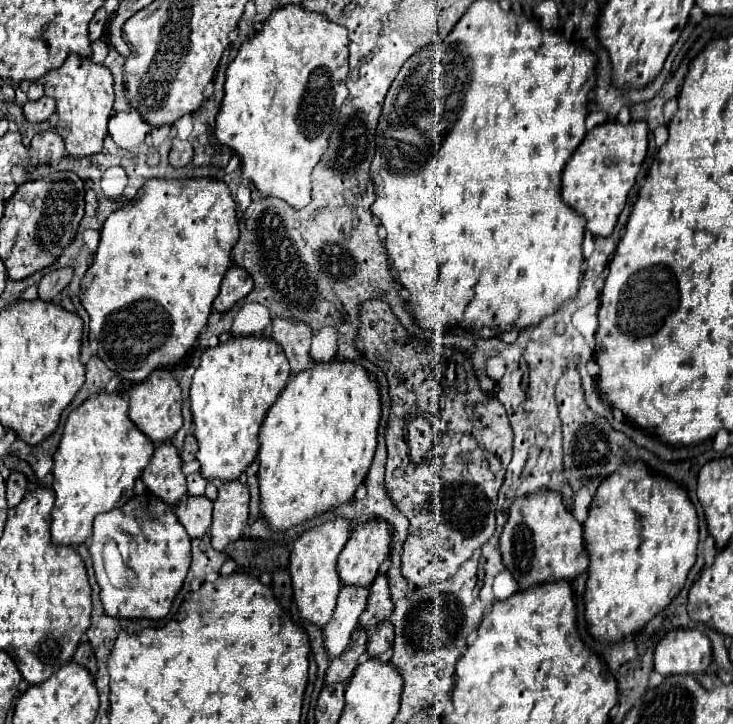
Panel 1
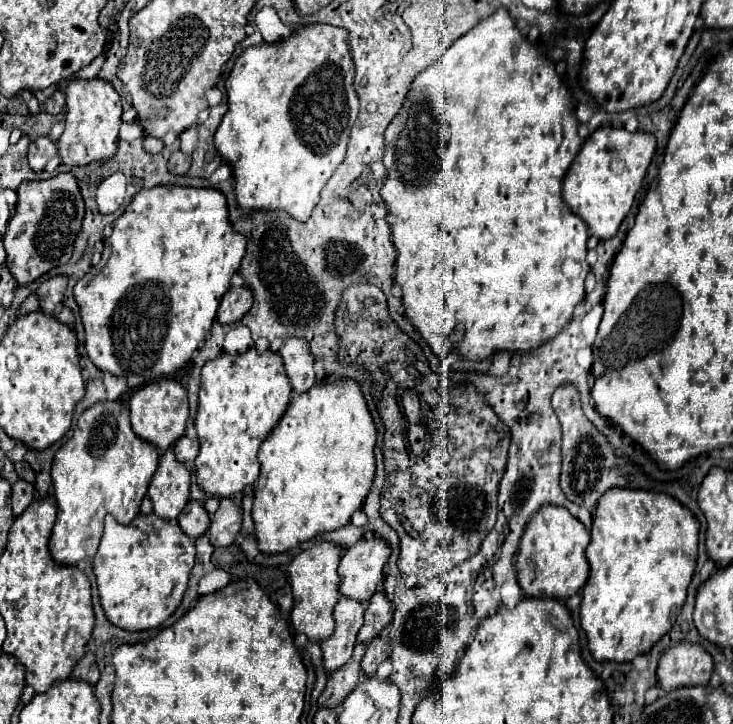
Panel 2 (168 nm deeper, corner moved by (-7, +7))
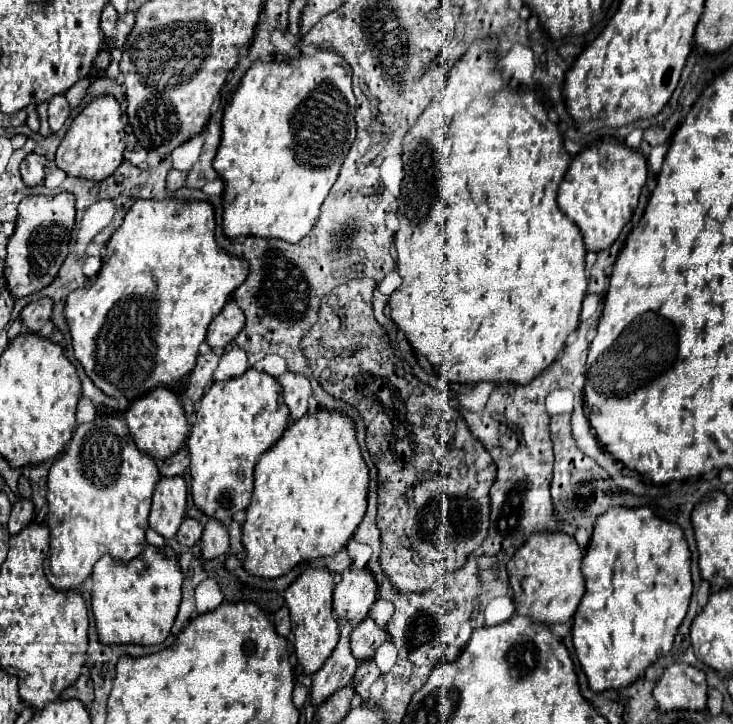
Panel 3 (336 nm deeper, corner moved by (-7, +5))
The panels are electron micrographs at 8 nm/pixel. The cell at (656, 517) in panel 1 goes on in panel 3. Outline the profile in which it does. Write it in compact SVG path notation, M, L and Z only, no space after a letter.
M612 507L594 523L594 533L582 559L582 573L586 577L586 593L572 625L578 661L594 691L628 687L644 675L650 663L670 651L678 627L686 617L692 579L690 549L684 531L680 525L656 517L648 507Z

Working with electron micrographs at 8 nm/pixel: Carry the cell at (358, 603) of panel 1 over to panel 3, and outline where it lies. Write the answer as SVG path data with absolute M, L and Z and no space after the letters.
M340 619L340 641L328 661L312 675L312 701L322 703L328 695L336 693L340 687L348 685L354 677L358 661L350 651L350 633L354 625Z

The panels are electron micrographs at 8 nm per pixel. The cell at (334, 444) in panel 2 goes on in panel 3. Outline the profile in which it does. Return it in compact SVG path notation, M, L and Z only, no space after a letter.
M318 407L312 415L304 415L302 419L292 421L284 435L258 459L254 469L254 495L242 525L246 571L260 577L280 577L296 563L334 555L340 551L366 513L368 479L370 471L362 459L352 417L340 411Z

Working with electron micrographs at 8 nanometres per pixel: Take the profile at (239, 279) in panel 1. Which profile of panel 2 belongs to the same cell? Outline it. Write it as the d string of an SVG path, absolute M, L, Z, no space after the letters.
M230 287L228 293L222 297L216 321L220 325L230 325L242 319L242 315L252 307L252 293L250 289L242 287Z

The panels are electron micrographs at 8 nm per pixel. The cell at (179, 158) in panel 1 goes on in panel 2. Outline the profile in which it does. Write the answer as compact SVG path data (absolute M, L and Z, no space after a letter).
M182 151L172 153L170 161L168 161L168 171L174 175L184 175L190 169L190 157L184 155Z

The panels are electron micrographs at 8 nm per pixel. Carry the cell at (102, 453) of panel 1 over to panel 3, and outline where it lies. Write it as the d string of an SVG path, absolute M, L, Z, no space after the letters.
M98 415L94 421L78 425L64 455L56 459L48 473L48 527L50 527L50 557L44 565L48 581L64 591L64 589L78 589L82 581L92 573L94 563L104 555L110 553L122 561L134 559L142 551L142 543L146 527L148 527L148 513L150 513L150 499L154 493L156 483L160 481L160 471L152 455L140 451L130 437L126 421L120 415Z

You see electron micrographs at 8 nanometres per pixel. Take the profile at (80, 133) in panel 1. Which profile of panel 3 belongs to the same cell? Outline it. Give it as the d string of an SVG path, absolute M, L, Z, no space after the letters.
M100 95L92 99L72 121L70 129L66 131L58 151L56 151L56 165L74 177L86 177L92 181L102 181L122 163L124 155L124 123L120 103L112 95Z

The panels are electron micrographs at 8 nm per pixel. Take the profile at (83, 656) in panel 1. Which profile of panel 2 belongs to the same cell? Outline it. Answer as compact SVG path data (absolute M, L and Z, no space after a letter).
M86 653L84 659L76 665L76 669L72 671L70 675L72 679L78 679L78 681L88 681L90 685L96 685L98 677L100 677L100 671L98 671L98 665L96 665L96 659L92 653Z

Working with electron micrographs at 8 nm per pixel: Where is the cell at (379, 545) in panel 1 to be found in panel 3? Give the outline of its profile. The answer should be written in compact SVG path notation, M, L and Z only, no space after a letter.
M350 567L342 573L342 581L334 587L334 611L340 619L358 625L376 601L378 583L368 569Z

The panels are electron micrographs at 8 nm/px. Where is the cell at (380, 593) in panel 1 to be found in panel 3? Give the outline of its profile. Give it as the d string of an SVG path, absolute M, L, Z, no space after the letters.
M368 615L364 621L358 623L358 627L352 631L352 639L350 639L350 649L352 655L358 661L366 661L374 657L374 651L378 645L382 645L384 641L390 639L390 633L382 627L376 625L376 621Z

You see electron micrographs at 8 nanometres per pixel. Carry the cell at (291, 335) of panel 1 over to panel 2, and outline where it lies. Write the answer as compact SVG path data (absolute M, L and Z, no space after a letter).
M290 337L280 347L278 355L284 361L284 369L286 369L286 375L290 379L294 393L304 393L316 383L314 359L310 355L310 347L306 341Z

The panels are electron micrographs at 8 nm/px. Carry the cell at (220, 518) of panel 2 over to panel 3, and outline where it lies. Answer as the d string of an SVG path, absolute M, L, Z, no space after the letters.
M210 517L208 523L204 525L204 533L200 539L200 549L202 549L204 559L214 559L214 557L224 555L228 547L230 547L230 537L224 523L220 519Z

